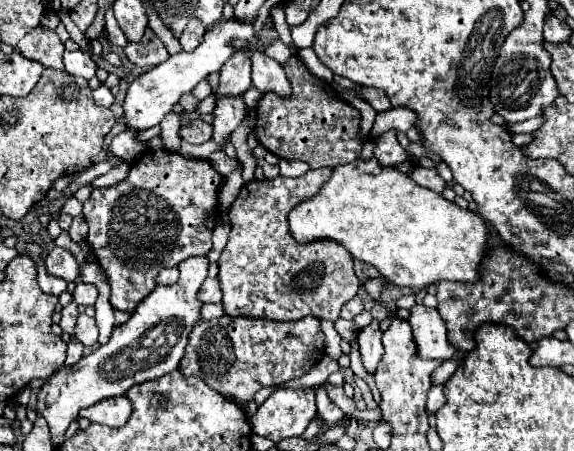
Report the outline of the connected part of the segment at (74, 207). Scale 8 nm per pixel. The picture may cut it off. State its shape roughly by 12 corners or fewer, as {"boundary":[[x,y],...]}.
{"boundary":[[70,195],[60,213],[82,215],[82,203]]}

